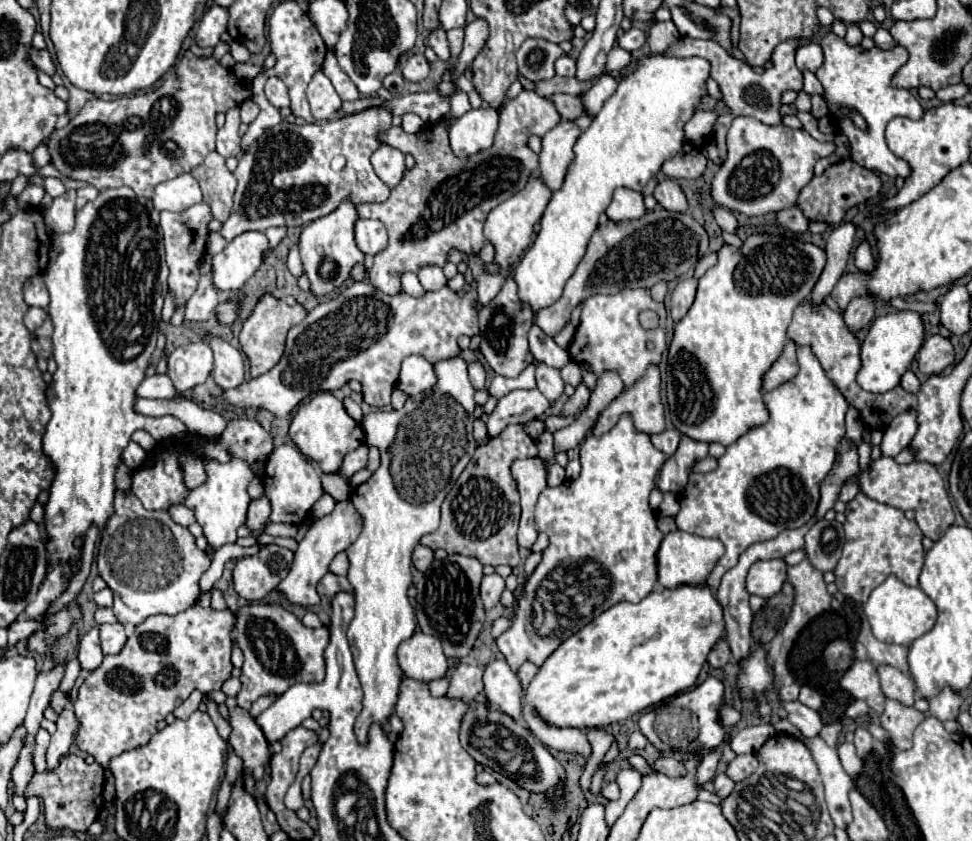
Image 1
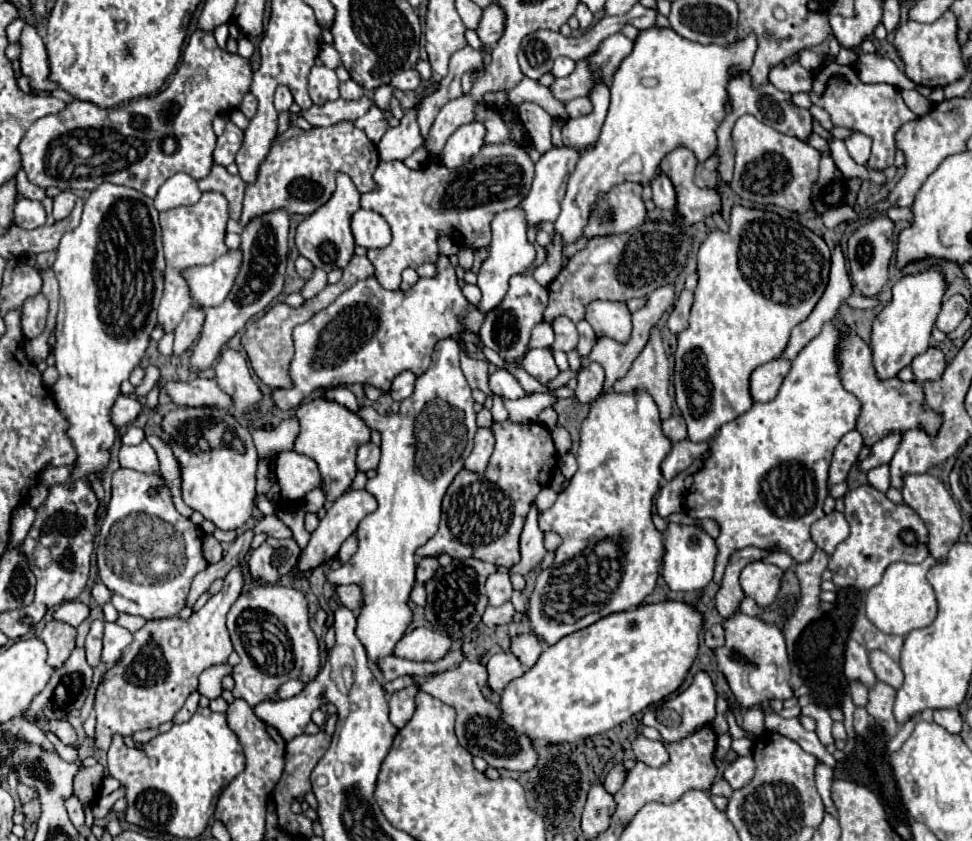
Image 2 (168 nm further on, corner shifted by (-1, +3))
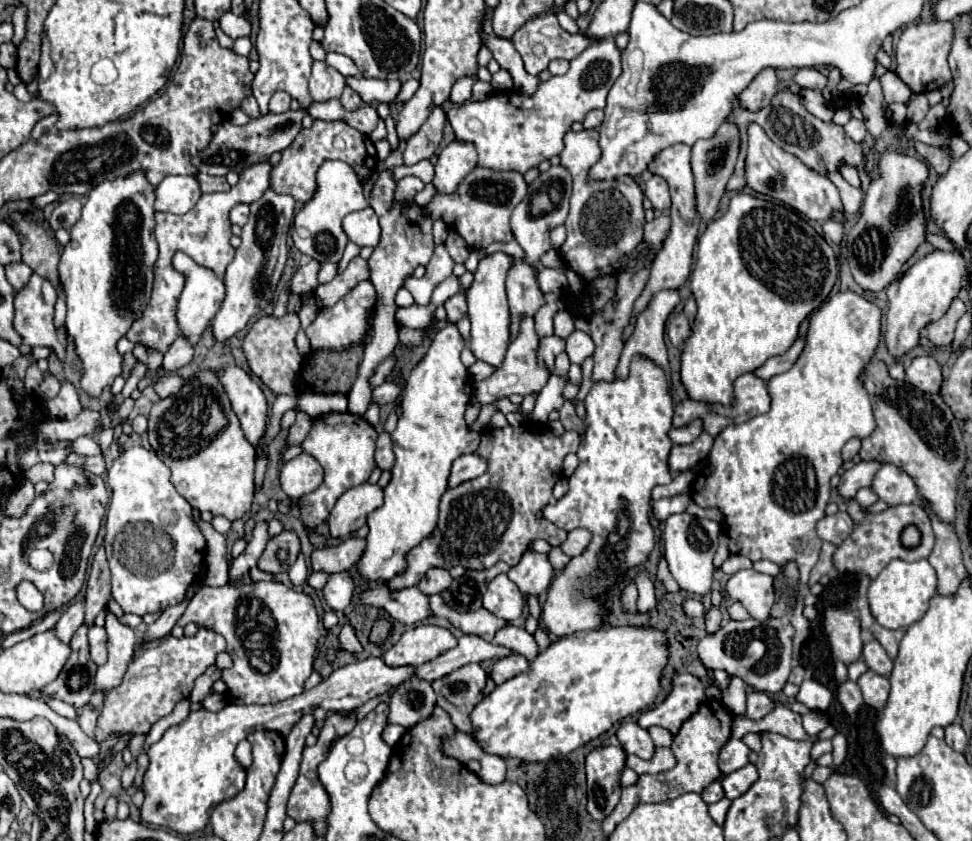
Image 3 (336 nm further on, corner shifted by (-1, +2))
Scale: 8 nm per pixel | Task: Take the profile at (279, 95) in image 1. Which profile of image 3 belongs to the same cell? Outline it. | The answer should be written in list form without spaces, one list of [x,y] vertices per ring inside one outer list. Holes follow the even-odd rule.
[[[276,91],[270,99],[270,111],[272,113],[284,113],[290,109],[290,95],[286,91]]]

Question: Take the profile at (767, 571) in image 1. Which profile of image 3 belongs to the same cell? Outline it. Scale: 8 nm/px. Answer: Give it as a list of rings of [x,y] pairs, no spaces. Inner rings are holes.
[[[754,569],[738,571],[730,577],[726,591],[734,601],[740,601],[750,617],[768,619],[774,605],[774,579],[770,575],[758,573]]]

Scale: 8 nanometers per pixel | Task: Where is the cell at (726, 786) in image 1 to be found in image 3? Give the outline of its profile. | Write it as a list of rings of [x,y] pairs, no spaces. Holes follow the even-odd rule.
[[[720,781],[710,783],[710,785],[704,789],[704,793],[702,793],[702,799],[704,799],[706,803],[716,803],[716,801],[720,801],[722,797],[724,797],[724,789],[722,789]]]

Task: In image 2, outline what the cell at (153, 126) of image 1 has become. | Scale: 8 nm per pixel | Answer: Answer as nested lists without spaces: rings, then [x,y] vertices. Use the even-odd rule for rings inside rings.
[[[196,30],[190,36],[190,42],[182,54],[182,62],[172,76],[166,90],[132,100],[124,106],[102,110],[90,102],[74,100],[66,104],[60,114],[50,114],[36,120],[30,130],[24,134],[18,150],[22,156],[22,168],[28,180],[40,188],[56,186],[60,190],[94,190],[102,182],[122,184],[134,188],[150,198],[156,196],[156,190],[176,172],[186,172],[194,180],[202,180],[208,176],[212,168],[212,152],[216,146],[216,134],[212,130],[212,120],[216,116],[228,116],[236,110],[246,92],[250,92],[252,84],[252,66],[248,58],[238,54],[230,54],[222,50],[212,32]],[[174,140],[176,150],[172,154],[164,152],[164,142]]]

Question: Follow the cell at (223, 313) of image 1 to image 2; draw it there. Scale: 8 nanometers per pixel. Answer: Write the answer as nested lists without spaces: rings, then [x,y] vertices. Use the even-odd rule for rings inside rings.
[[[272,210],[268,214],[262,214],[260,218],[252,218],[252,222],[244,226],[240,234],[242,238],[240,272],[224,304],[204,310],[206,320],[202,326],[202,334],[200,334],[200,340],[192,346],[192,358],[190,358],[190,368],[194,372],[206,370],[218,358],[222,346],[238,330],[242,330],[252,316],[260,314],[266,306],[270,306],[272,300],[276,300],[276,296],[282,292],[286,258],[288,258],[288,226],[290,226],[288,210]]]

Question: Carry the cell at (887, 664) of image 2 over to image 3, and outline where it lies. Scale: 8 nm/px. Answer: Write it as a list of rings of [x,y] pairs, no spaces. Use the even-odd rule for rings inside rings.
[[[876,641],[866,643],[866,645],[864,645],[864,651],[862,651],[862,659],[866,661],[866,665],[868,665],[874,673],[878,673],[878,675],[882,675],[882,677],[890,677],[890,675],[892,675],[894,663],[892,663],[892,659],[888,657],[888,653],[880,647],[880,643],[876,643]]]

